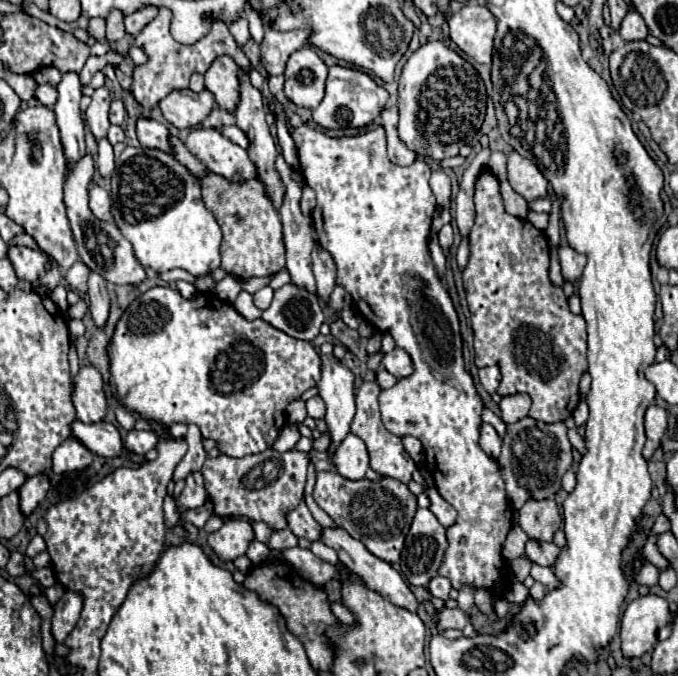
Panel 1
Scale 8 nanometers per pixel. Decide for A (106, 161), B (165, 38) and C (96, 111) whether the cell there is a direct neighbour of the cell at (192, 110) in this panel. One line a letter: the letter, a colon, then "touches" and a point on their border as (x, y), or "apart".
A: apart
B: touches (170, 92)
C: apart

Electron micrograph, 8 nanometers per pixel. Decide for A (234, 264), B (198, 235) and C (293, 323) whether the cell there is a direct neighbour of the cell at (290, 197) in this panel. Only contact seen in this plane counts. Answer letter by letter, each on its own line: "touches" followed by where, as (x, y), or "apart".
A: touches (282, 236)
B: apart
C: touches (303, 286)

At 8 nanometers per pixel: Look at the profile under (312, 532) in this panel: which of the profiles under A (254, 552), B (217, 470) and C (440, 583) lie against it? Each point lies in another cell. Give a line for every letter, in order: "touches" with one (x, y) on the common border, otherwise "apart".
A: apart
B: touches (290, 511)
C: apart

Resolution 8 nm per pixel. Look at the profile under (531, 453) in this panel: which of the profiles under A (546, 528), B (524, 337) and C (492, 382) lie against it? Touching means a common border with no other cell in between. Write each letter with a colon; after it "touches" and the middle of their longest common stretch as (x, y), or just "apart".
A: touches (534, 499)
B: touches (544, 422)
C: apart

